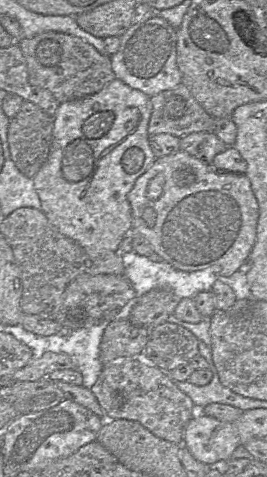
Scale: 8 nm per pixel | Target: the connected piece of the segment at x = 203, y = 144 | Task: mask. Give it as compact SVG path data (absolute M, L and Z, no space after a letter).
M194 132L180 138L180 150L201 161L212 164L219 153L227 149L227 145L212 132Z

